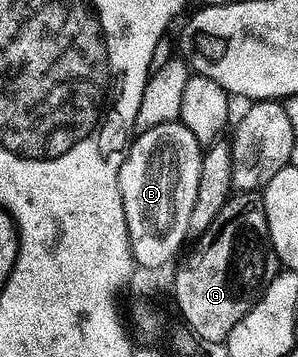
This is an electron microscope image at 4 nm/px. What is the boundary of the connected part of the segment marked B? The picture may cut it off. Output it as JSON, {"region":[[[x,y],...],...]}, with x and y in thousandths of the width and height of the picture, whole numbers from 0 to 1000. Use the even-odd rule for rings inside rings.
{"region":[[[604,339],[483,370],[436,412],[406,476],[406,538],[426,602],[527,602],[527,613],[567,602],[574,619],[560,613],[554,664],[631,672],[641,602],[668,552],[678,443],[681,403]]]}

